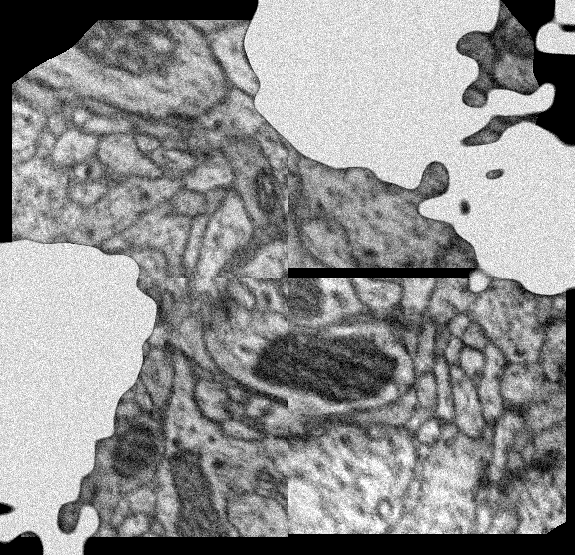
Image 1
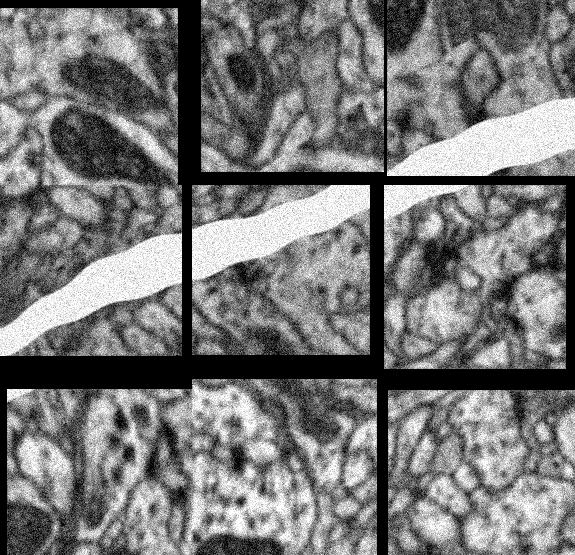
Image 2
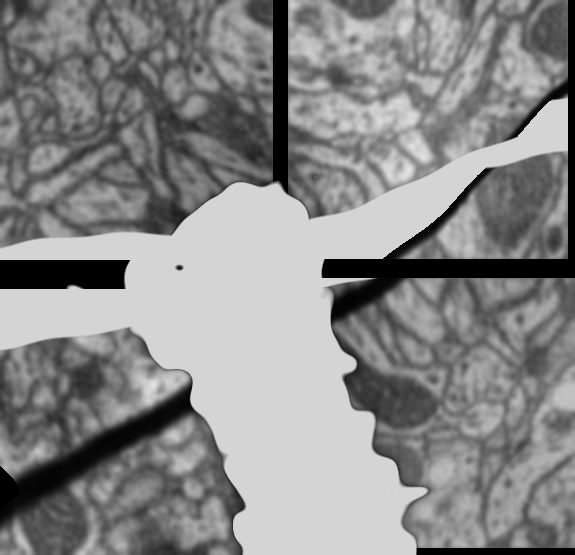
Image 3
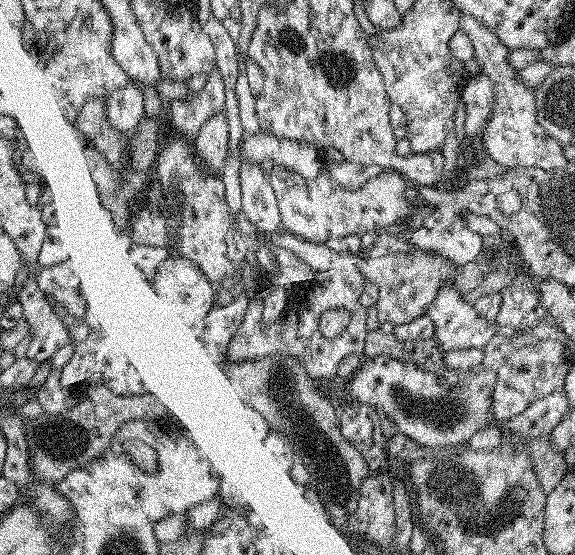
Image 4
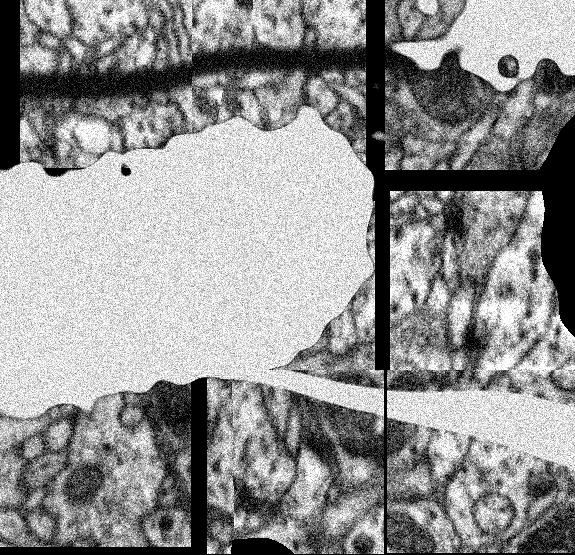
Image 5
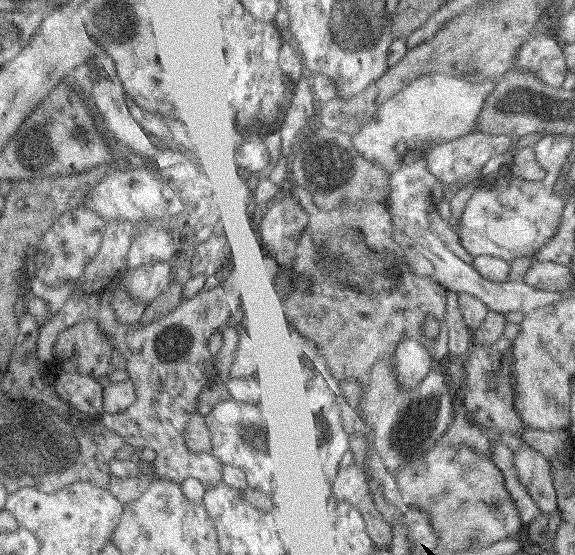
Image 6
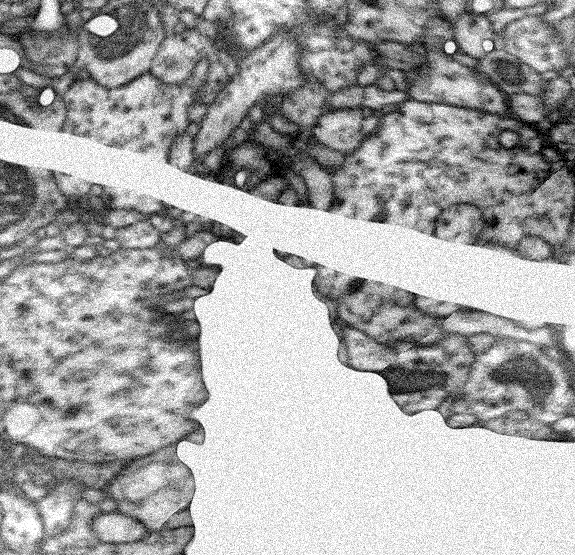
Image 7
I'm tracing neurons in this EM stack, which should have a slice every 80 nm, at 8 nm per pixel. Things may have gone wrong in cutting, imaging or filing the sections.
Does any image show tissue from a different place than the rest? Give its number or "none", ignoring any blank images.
7

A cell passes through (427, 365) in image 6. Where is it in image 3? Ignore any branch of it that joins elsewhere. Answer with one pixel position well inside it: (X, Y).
(175, 85)

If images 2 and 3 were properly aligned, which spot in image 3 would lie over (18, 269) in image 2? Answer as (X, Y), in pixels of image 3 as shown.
(458, 220)

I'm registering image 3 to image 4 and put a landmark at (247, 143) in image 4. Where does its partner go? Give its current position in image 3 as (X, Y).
(211, 94)

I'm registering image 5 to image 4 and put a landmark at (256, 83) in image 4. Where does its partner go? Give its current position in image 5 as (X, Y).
(191, 24)

